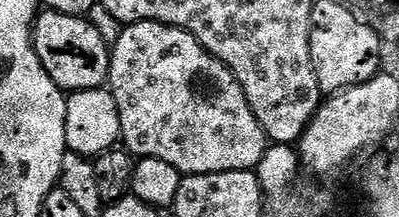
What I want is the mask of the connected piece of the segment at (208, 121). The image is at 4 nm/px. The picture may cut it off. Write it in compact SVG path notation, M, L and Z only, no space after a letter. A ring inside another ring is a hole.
M147 20L127 25L121 32L124 33L116 44L114 40L111 45L107 87L118 106L123 147L136 158L162 158L162 162L170 162L170 166L189 176L255 169L270 141L262 126L258 126L258 118L254 118L254 110L250 110L238 78L181 28Z

